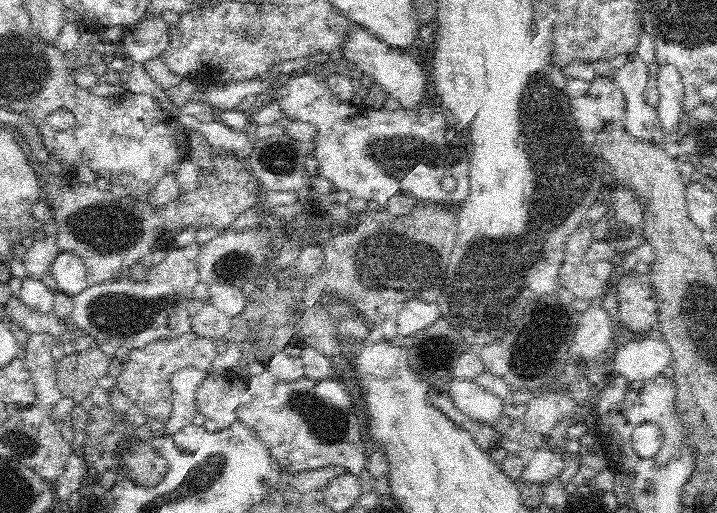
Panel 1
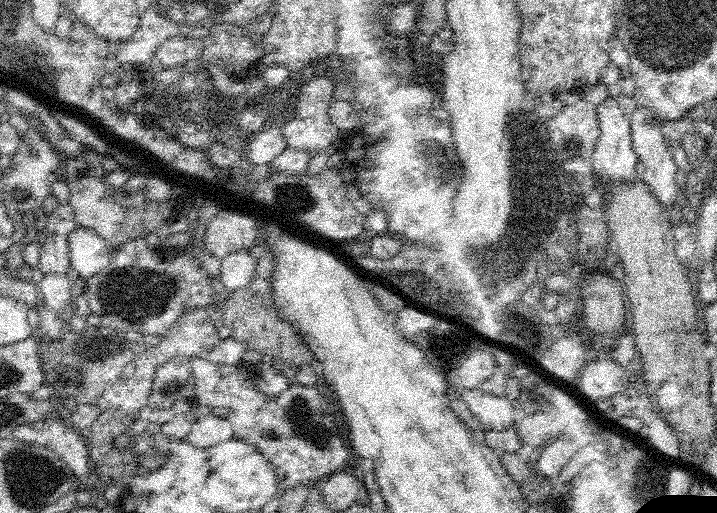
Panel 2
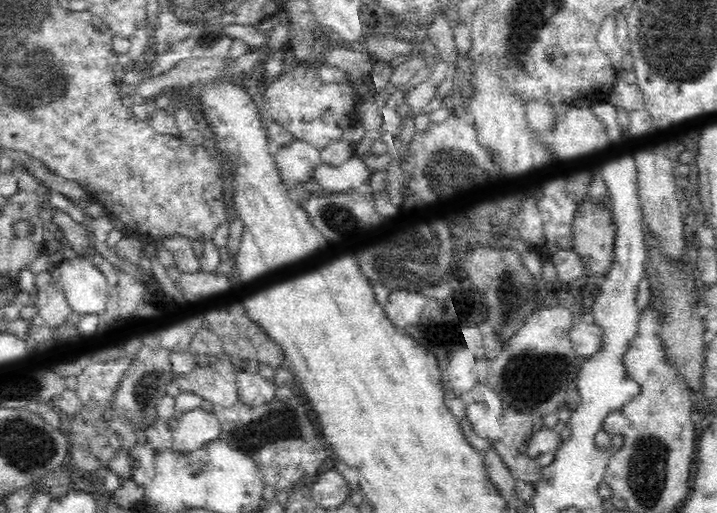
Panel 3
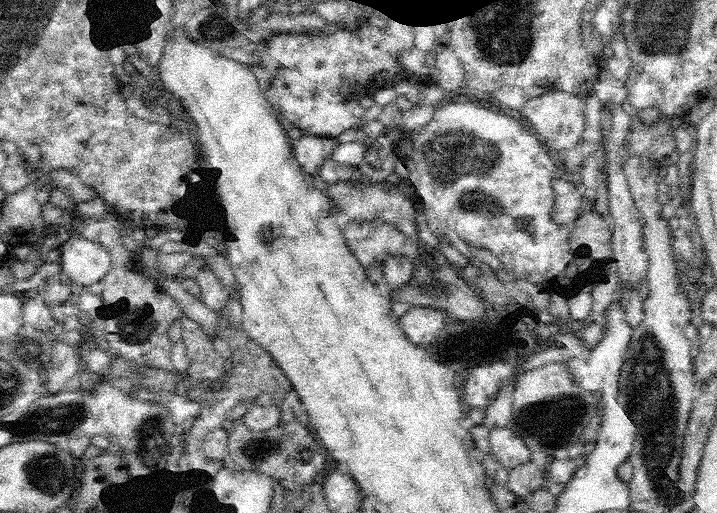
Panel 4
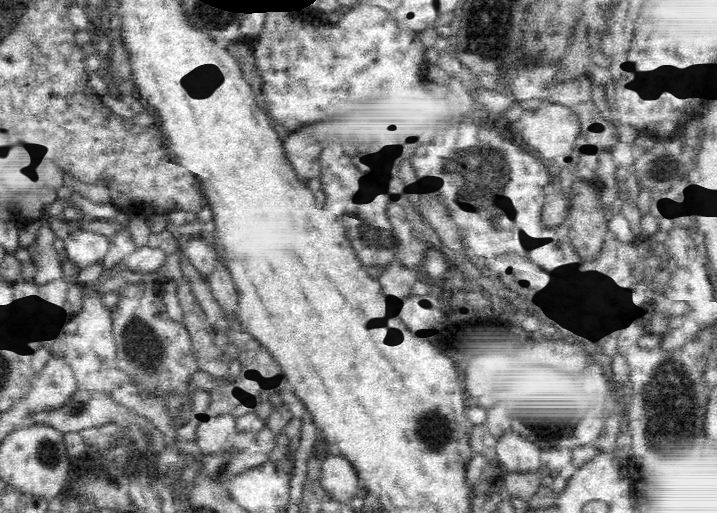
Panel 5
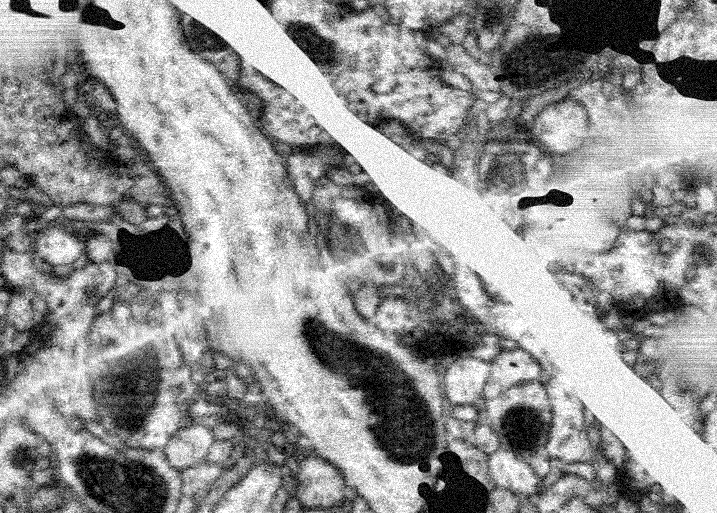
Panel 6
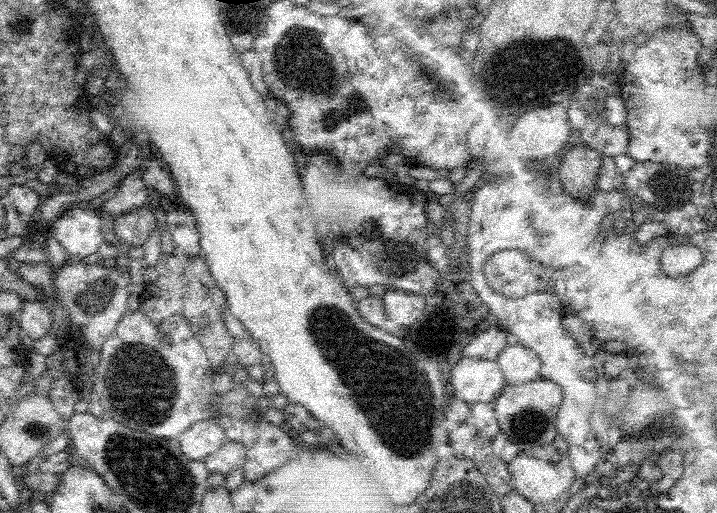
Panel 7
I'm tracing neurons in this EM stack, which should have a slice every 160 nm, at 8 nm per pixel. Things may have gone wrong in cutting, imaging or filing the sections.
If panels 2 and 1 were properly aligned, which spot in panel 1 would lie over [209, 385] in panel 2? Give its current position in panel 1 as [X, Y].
[191, 399]

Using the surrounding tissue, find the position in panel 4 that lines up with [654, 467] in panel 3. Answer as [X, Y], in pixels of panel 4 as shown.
[670, 493]

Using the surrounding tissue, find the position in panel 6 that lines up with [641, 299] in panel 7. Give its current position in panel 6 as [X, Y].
[672, 285]

